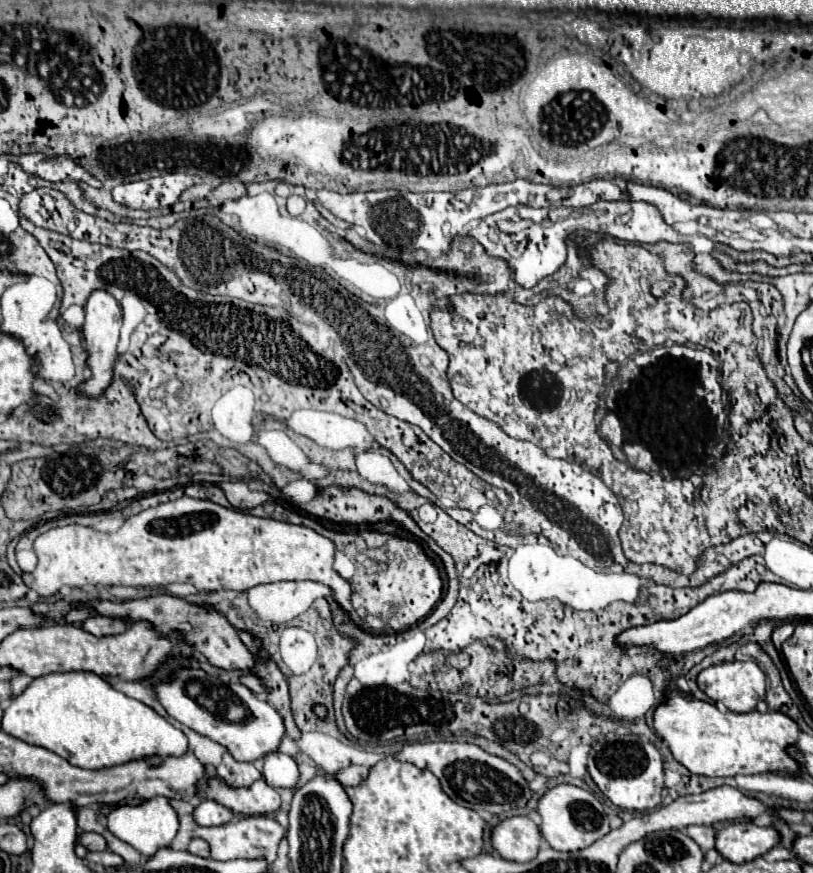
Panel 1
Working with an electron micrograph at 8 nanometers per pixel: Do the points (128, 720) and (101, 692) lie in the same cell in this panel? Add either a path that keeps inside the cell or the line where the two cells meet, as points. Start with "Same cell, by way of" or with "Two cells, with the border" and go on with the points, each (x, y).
Same cell, by way of (115, 705)

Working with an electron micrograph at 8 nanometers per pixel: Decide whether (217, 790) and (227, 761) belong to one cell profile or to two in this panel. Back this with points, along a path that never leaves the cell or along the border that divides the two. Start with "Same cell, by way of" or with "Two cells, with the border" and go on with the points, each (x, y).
Two cells, with the border (217, 777), (221, 778), (229, 787), (235, 789), (249, 787), (249, 785), (252, 785), (255, 781), (258, 781), (262, 778)

